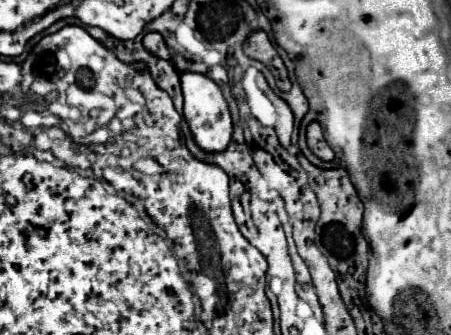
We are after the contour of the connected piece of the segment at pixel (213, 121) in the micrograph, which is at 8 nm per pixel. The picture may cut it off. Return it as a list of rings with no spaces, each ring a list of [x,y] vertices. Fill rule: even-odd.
[[[184,73],[180,79],[184,93],[184,119],[188,121],[196,145],[206,153],[226,151],[232,139],[232,117],[220,87],[210,77],[204,77],[200,73]]]

